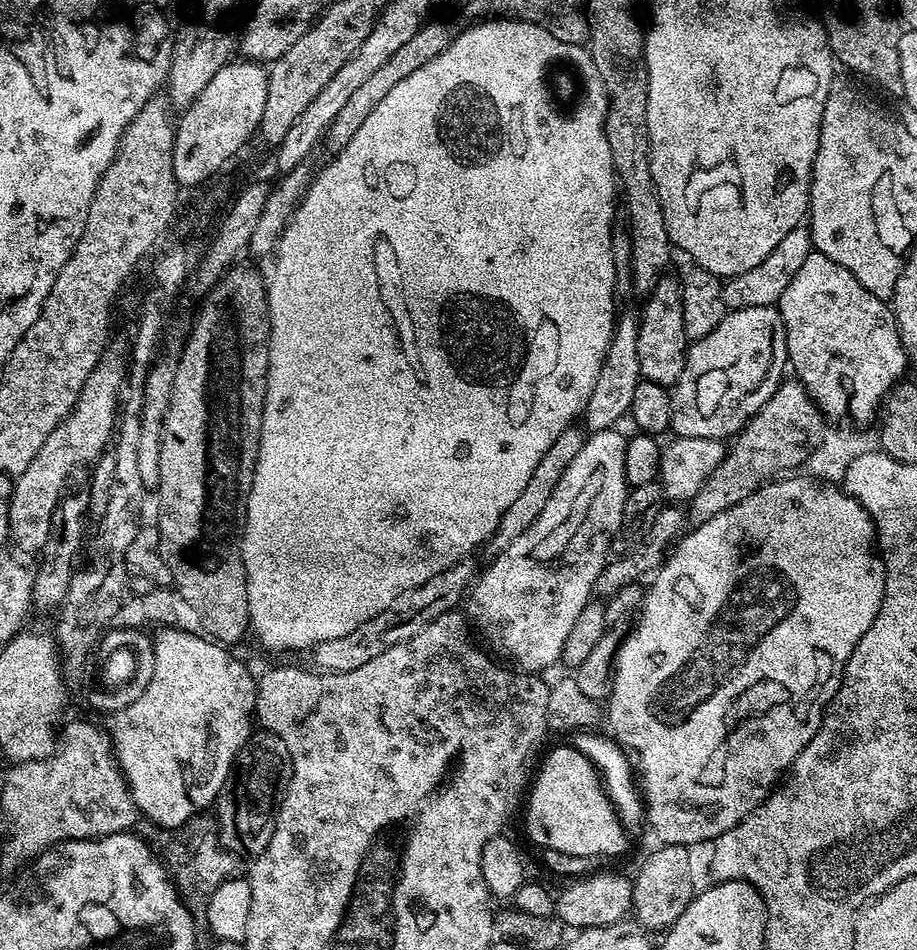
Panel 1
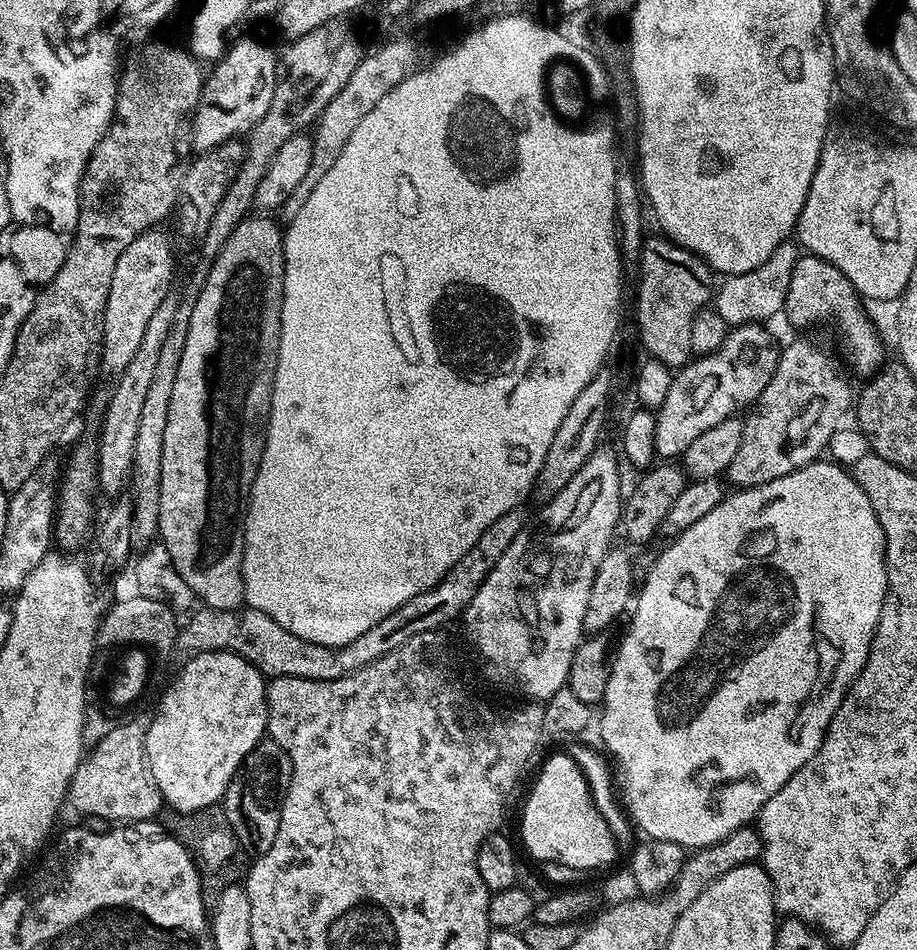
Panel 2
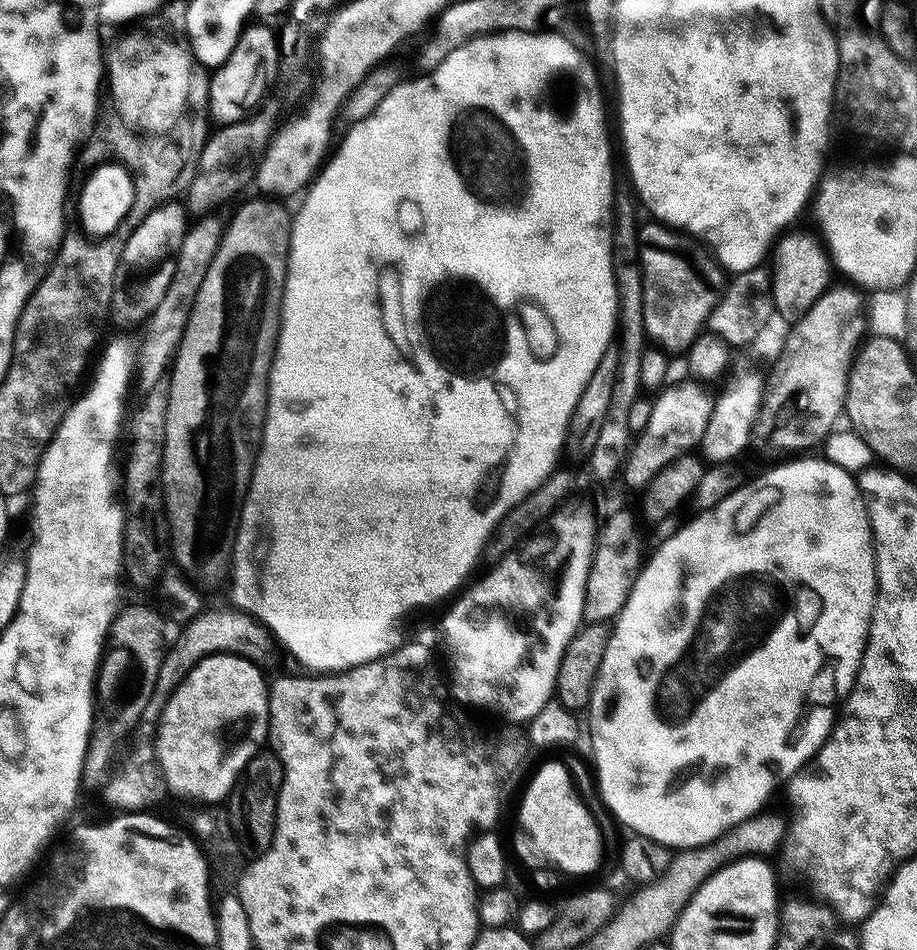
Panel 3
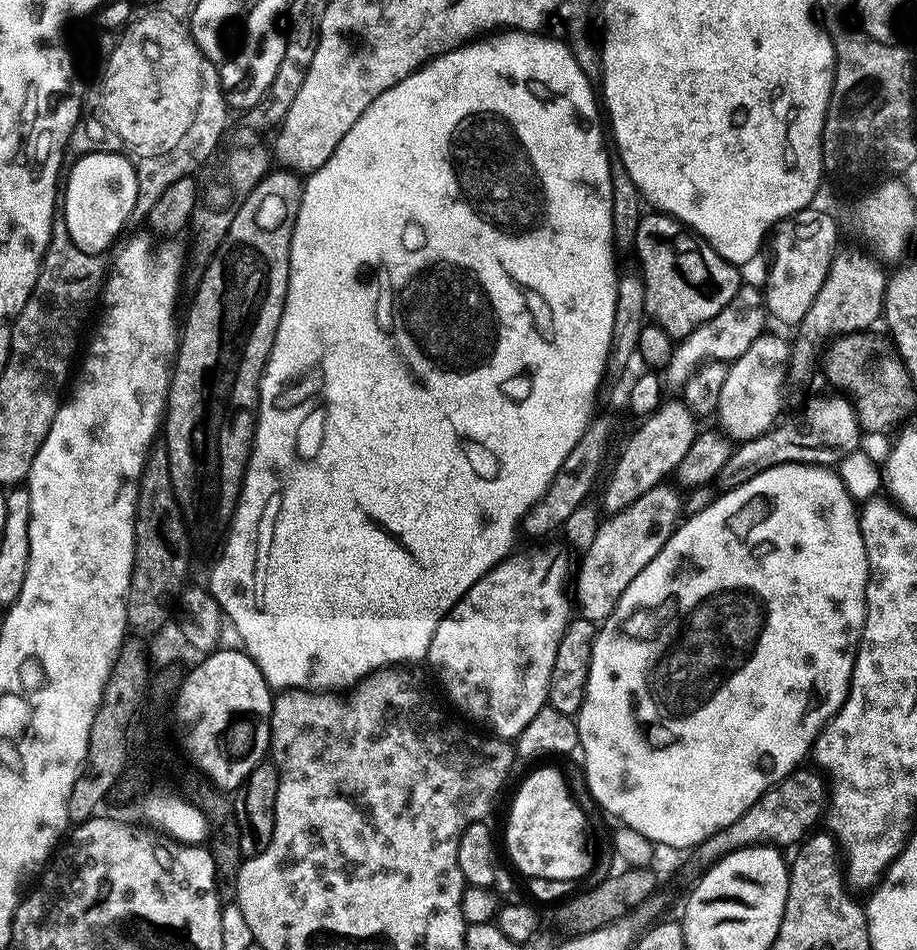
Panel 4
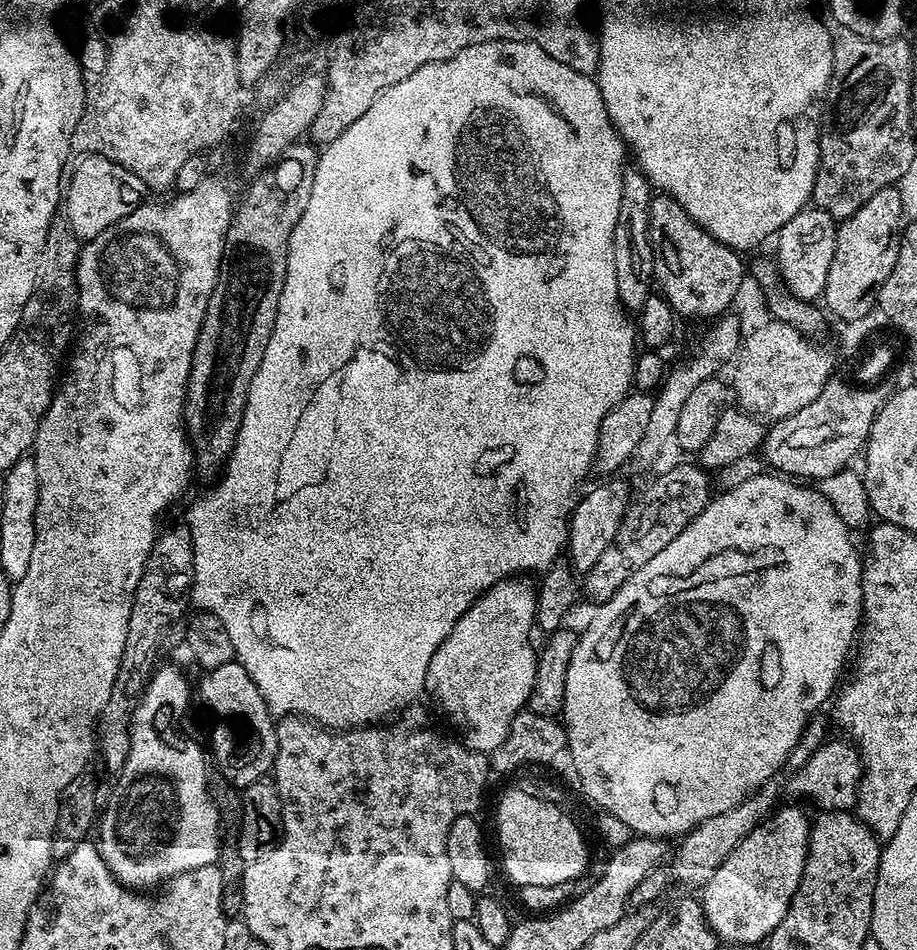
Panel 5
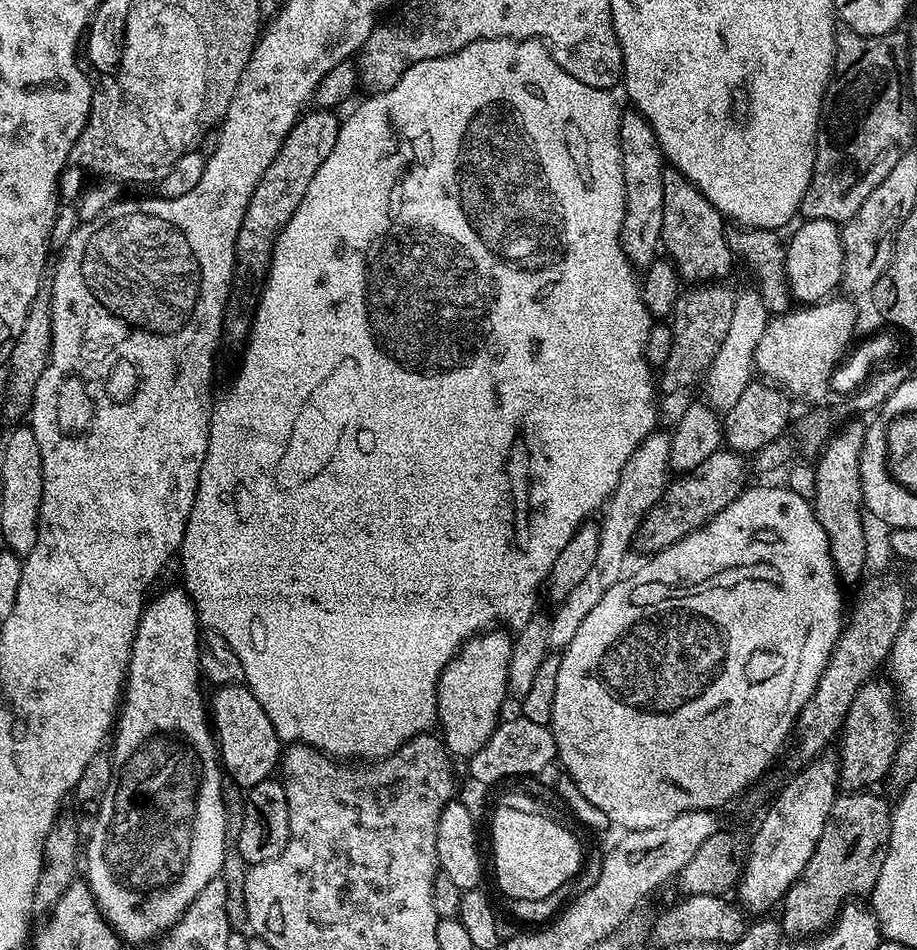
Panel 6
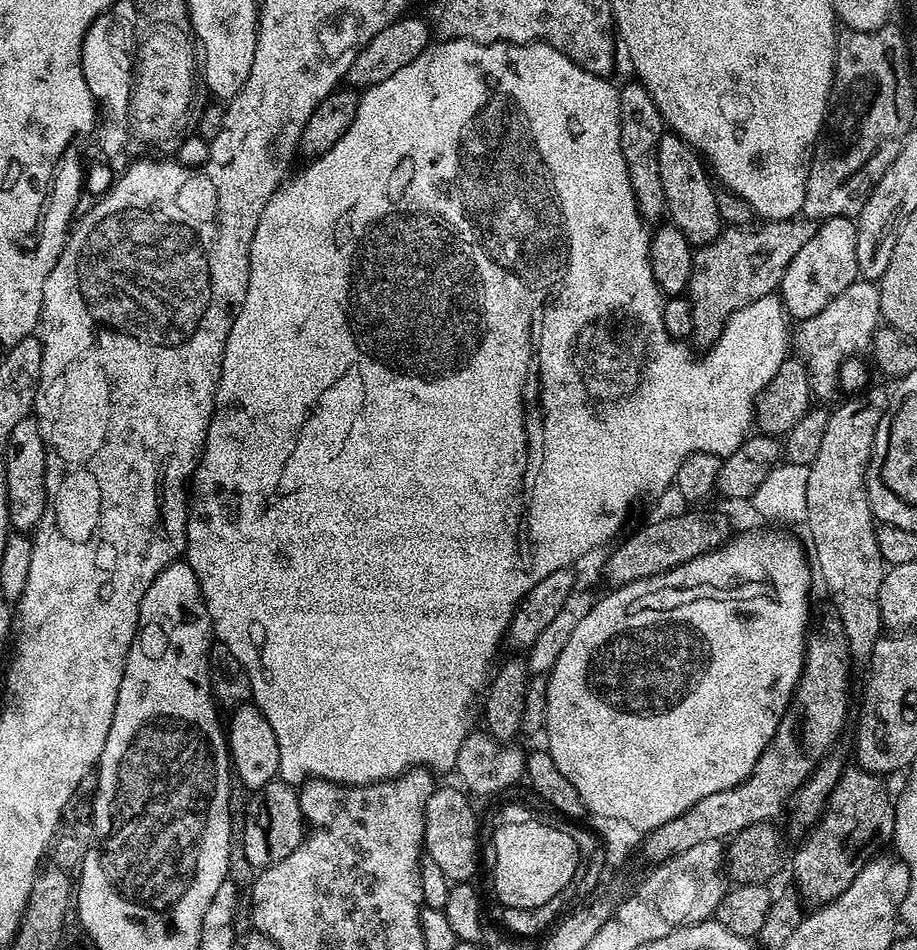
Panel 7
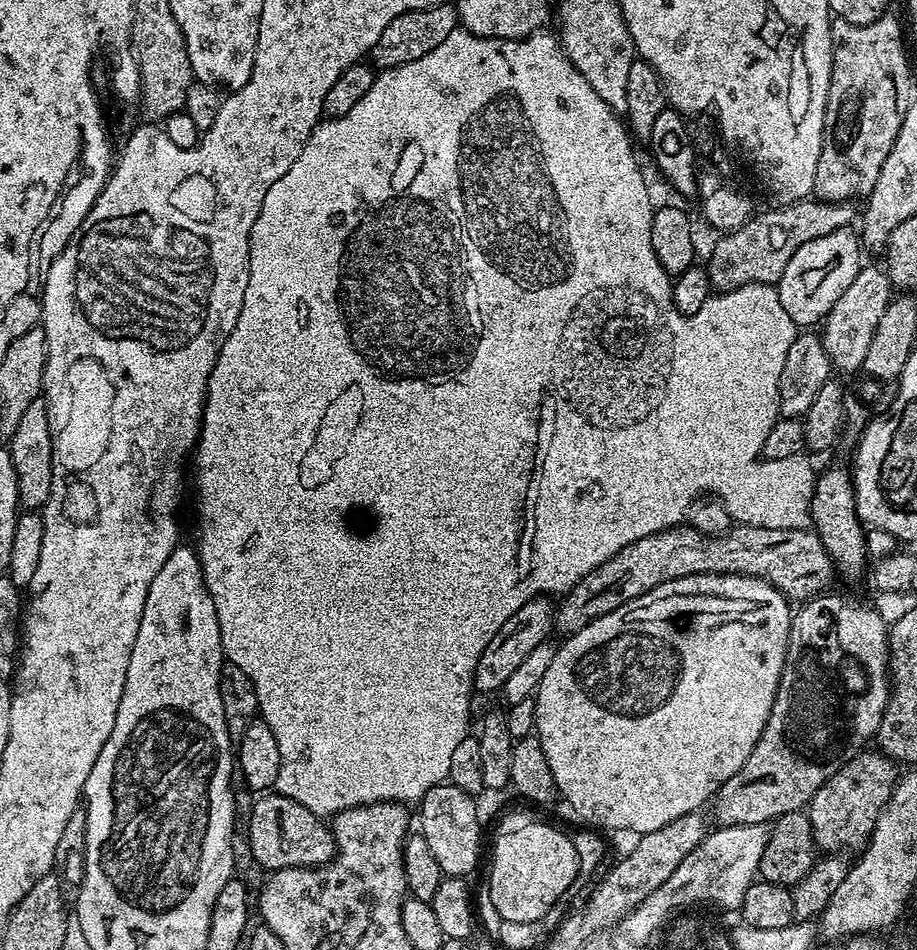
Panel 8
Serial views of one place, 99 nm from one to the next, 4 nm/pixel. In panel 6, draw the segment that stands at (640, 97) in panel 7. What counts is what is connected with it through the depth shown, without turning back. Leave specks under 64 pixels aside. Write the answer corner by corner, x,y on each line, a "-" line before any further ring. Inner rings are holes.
624,110
620,114
620,157
622,182
626,194
620,245
633,268
643,270
656,261
662,248
660,239
666,199
664,191
666,161
650,122
646,122
643,114
635,110

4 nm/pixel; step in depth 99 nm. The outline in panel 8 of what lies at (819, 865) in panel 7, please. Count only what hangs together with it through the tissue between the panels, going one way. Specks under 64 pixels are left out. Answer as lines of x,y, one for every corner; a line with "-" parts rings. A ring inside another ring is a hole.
865,750
850,758
838,769
835,774
817,790
814,798
809,802
806,809
808,821
812,824
812,833
817,849
824,854
856,854
863,849
872,836
874,826
882,814
884,805
890,802
892,791
896,788
898,779
897,761
891,760
879,750

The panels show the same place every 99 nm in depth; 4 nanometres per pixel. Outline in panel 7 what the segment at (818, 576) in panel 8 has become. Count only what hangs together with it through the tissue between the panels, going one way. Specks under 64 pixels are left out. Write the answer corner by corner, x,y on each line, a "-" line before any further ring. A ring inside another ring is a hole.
684,512
681,516
668,516
665,520
644,524
633,536
626,536
611,549
613,552
604,564
604,580
609,589
669,572
702,554
712,552
729,539
730,531
727,518
720,512

